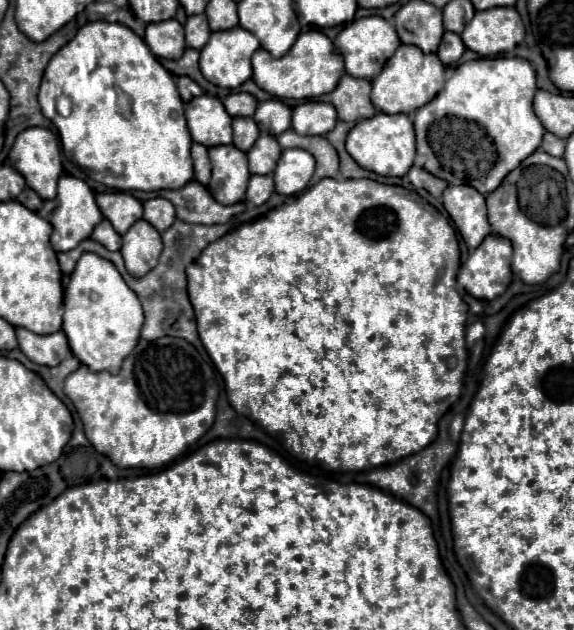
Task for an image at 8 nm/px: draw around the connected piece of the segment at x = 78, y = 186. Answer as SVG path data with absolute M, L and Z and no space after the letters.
M62 175L58 179L58 195L52 201L44 201L38 215L44 217L54 227L54 233L50 237L50 243L52 243L54 251L74 249L80 241L88 239L92 235L94 227L102 221L102 213L96 205L96 201L94 201L92 189L82 179L76 179L72 175Z

